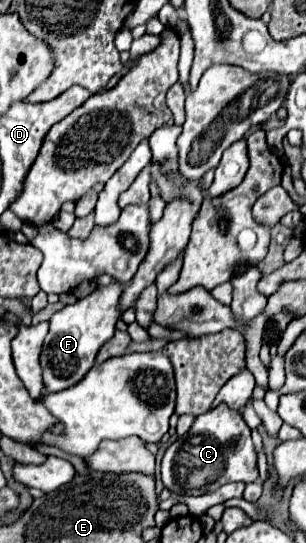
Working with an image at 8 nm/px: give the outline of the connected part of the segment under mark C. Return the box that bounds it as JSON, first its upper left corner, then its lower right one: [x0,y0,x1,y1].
[161,403,257,495]

